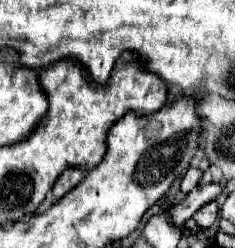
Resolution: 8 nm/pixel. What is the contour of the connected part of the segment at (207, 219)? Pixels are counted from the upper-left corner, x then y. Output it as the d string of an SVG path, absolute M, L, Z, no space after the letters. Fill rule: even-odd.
M210 202L210 204L202 206L202 208L196 212L196 216L194 216L196 224L198 224L202 230L214 226L216 218L218 218L218 204L216 204L216 202Z

